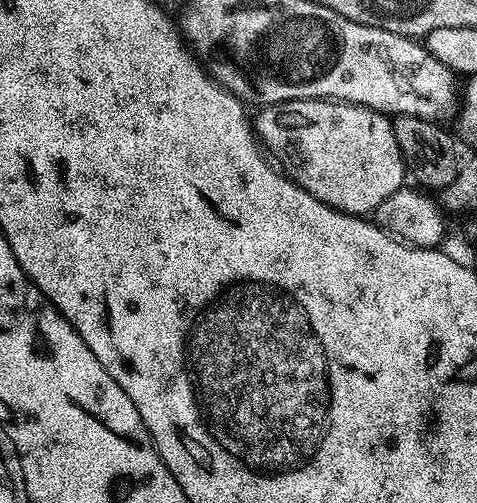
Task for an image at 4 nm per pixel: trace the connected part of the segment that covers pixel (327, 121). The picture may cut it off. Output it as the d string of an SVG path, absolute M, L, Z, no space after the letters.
M298 98L276 102L264 105L260 110L263 111L256 118L254 115L253 130L262 149L278 163L282 173L295 185L305 188L305 192L312 194L318 202L332 206L343 214L371 216L381 200L404 189L405 165L402 150L398 147L392 119L388 115L356 106L354 102L337 102L325 98Z

